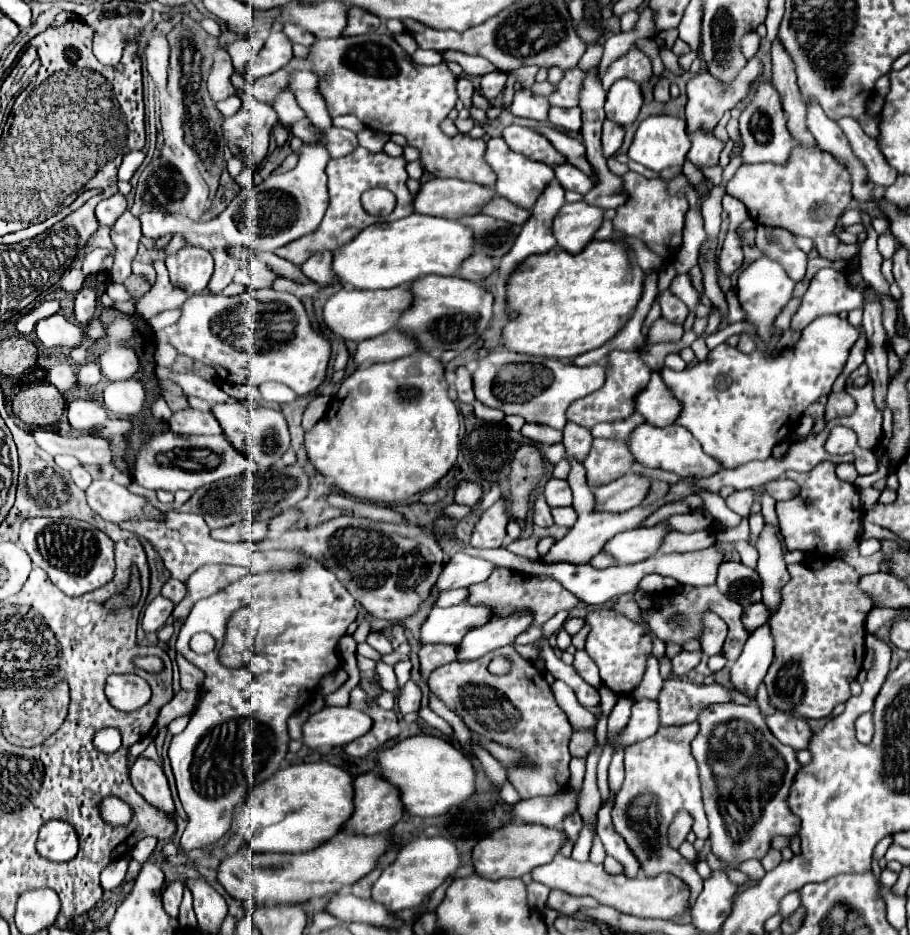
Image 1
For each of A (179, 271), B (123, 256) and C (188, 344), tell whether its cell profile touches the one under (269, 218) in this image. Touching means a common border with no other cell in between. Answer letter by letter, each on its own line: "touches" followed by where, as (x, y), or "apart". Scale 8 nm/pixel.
A: touches (210, 255)
B: touches (140, 225)
C: touches (213, 292)

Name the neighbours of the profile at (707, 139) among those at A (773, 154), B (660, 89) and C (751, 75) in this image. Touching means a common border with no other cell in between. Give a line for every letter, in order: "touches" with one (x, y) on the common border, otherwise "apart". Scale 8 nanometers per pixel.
A: apart
B: apart
C: touches (700, 128)

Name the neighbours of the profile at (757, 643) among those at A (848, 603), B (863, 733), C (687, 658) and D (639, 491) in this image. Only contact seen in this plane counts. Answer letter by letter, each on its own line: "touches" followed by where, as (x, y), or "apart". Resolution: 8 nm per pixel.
A: touches (773, 649)
B: apart
C: apart
D: apart

